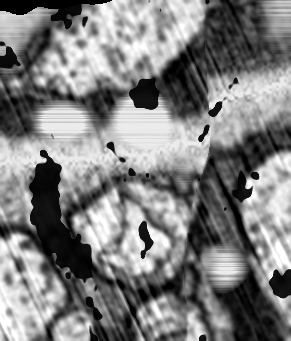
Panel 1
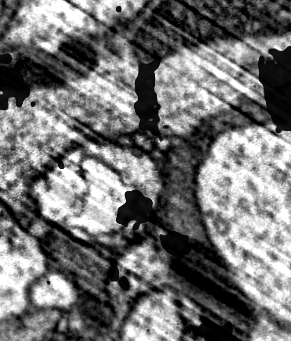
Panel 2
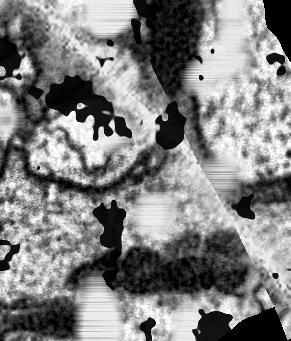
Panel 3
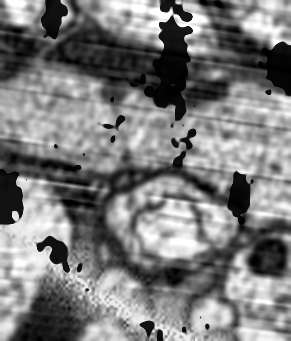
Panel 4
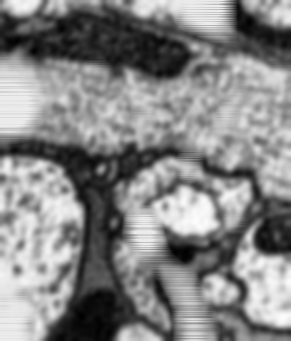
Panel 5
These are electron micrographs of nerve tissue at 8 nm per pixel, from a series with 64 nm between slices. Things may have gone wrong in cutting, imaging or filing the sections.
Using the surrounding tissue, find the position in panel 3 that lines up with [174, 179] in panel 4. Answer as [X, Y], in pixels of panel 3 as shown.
[102, 181]

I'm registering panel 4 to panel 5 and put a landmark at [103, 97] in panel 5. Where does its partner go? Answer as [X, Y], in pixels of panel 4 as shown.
[98, 114]

